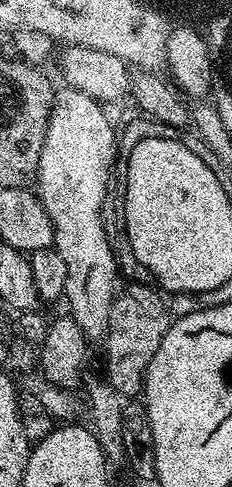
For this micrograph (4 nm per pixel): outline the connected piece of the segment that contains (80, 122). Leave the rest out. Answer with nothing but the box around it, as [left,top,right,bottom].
[34,87,118,342]

